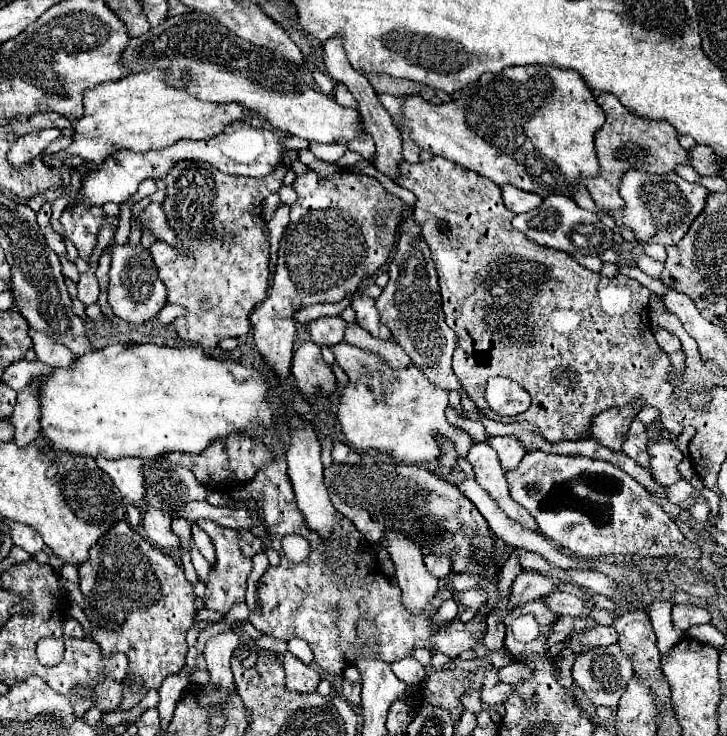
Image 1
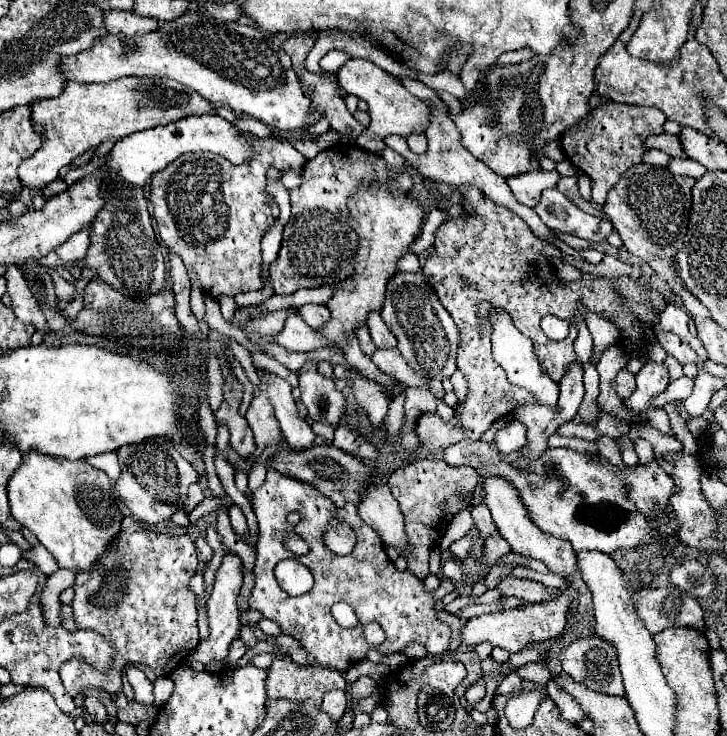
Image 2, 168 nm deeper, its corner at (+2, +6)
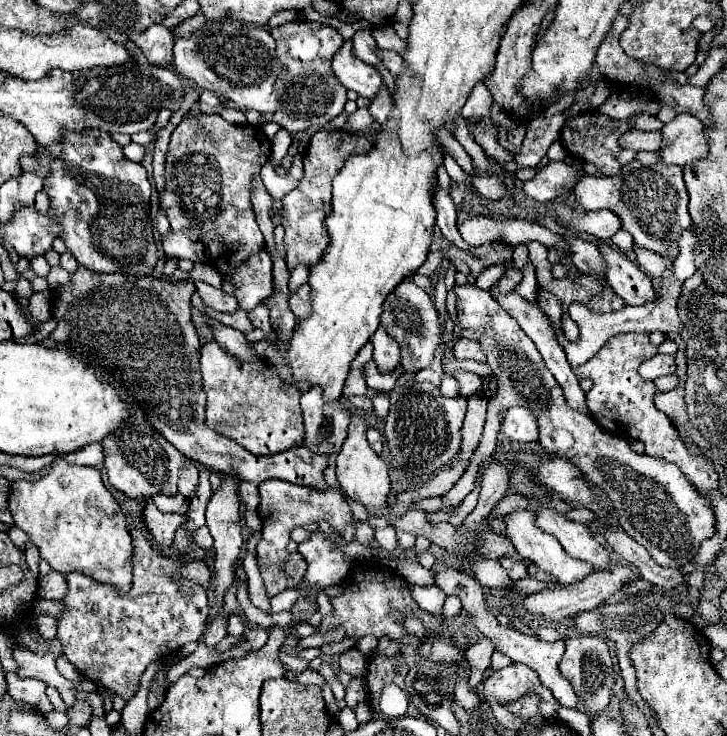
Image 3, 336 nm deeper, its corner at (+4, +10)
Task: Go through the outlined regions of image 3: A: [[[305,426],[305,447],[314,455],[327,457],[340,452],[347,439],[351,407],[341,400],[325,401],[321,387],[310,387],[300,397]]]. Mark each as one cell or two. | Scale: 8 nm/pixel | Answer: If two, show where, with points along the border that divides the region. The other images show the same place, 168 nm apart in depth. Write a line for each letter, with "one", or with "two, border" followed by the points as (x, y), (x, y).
A: one

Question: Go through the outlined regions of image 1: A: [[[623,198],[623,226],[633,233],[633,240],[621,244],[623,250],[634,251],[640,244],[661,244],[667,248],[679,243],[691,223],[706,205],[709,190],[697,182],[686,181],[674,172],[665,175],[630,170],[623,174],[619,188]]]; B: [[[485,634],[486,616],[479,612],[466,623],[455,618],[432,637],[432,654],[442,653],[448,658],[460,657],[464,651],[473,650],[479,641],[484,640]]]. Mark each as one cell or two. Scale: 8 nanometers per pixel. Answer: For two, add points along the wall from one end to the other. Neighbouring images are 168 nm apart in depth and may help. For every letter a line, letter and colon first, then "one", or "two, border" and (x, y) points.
A: one
B: one

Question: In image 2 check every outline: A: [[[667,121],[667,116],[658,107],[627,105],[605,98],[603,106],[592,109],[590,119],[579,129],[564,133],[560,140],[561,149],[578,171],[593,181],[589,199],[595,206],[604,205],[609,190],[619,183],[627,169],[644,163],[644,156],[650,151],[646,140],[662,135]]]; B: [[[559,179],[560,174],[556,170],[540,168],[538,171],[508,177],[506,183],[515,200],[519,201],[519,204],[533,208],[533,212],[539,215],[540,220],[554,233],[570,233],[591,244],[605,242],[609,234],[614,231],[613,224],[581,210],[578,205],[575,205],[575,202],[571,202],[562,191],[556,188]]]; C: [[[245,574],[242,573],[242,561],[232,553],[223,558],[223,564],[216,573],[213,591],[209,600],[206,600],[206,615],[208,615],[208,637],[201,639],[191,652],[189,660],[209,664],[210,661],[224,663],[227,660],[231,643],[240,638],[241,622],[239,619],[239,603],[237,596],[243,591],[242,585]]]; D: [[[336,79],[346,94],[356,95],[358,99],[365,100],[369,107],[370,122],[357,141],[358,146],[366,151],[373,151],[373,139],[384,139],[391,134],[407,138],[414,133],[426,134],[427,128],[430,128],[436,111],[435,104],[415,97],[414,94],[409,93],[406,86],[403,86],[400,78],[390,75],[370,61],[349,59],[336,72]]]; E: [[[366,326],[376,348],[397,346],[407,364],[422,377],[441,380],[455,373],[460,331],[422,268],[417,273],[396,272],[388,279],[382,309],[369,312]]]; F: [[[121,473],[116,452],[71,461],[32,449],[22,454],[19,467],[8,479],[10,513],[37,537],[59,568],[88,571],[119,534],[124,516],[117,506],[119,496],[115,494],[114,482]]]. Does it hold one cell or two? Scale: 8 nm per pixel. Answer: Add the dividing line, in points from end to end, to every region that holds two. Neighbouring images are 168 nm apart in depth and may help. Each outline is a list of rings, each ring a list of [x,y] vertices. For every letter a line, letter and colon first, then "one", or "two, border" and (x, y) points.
A: one
B: two, border (555, 188), (545, 188), (540, 194), (538, 203), (531, 207)
C: one
D: one
E: two, border (380, 312), (382, 321), (396, 339), (396, 345)
F: two, border (85, 458), (84, 460), (88, 464), (100, 468), (113, 482)

